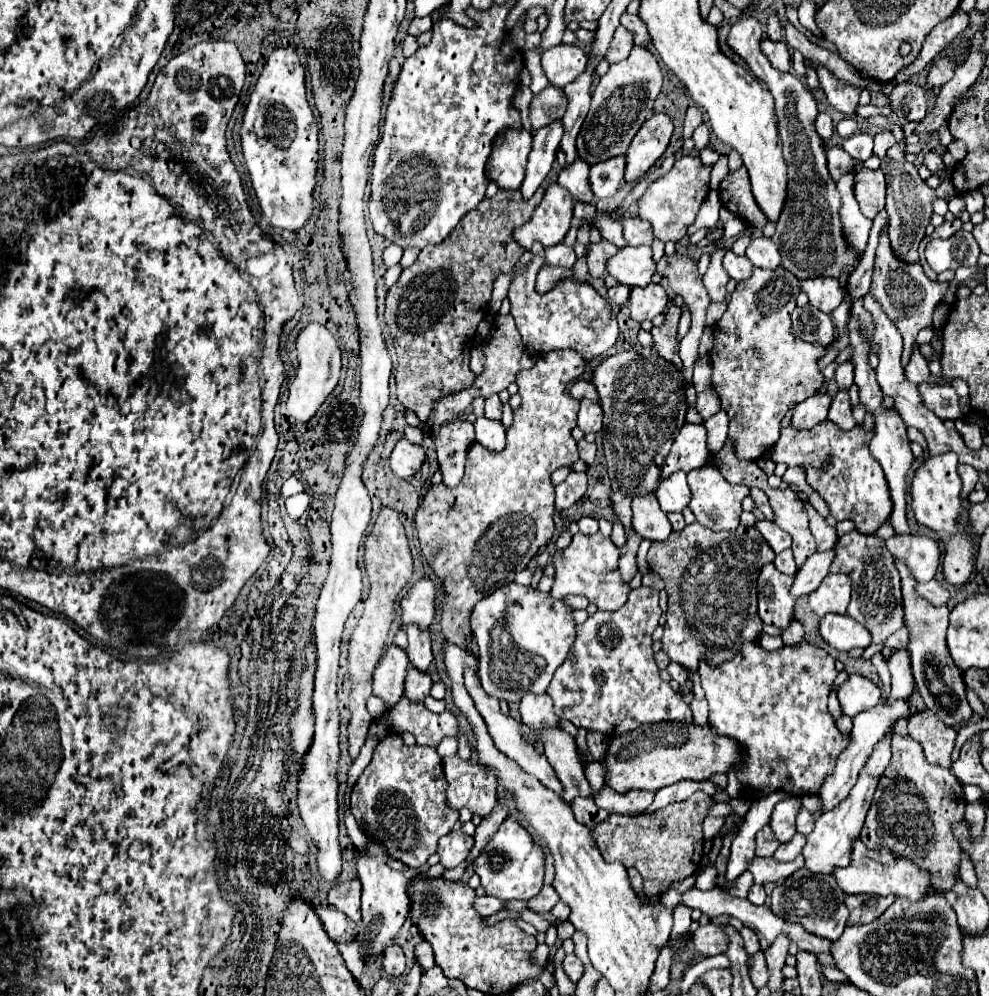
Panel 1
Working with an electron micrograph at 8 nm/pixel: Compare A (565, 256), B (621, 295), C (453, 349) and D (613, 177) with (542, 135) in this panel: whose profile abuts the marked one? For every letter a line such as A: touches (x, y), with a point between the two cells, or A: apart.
A: apart
B: apart
C: touches (530, 197)
D: apart

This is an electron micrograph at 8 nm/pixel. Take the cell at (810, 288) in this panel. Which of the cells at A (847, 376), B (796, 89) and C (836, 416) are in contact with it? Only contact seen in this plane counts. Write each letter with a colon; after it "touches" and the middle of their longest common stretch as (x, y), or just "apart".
A: apart
B: touches (820, 276)
C: apart

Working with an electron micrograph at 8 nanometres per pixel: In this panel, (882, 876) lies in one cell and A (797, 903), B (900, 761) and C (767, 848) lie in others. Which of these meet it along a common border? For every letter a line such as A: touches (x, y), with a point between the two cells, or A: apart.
A: touches (838, 885)
B: touches (900, 857)
C: apart

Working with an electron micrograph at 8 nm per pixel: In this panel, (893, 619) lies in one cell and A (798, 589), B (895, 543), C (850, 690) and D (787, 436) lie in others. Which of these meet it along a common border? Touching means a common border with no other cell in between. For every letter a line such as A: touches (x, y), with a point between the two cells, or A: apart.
A: touches (832, 560)
B: touches (888, 549)
C: apart
D: touches (863, 533)

